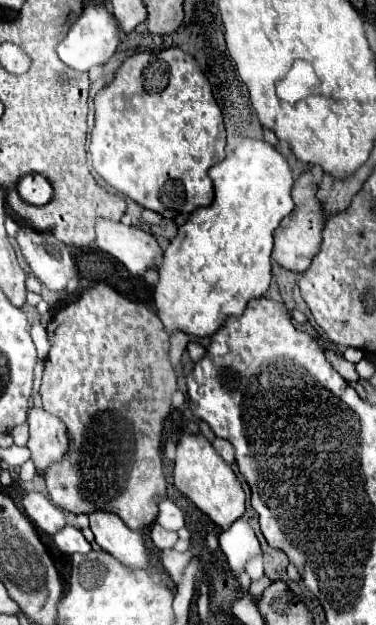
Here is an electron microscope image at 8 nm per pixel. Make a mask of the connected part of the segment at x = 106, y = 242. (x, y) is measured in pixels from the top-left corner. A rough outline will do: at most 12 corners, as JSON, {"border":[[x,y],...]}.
{"border":[[106,219],[96,245],[132,275],[158,267],[154,235]]}

